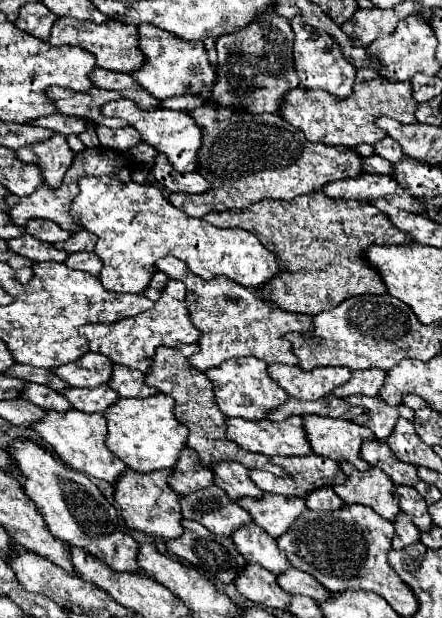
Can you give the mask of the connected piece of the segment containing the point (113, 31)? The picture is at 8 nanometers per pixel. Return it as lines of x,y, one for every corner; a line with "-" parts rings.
59,17
51,27
47,43
53,47
59,45
83,47
85,51
95,55
97,67
117,71
117,73
131,73
143,61
143,55
139,55
139,49
135,47
135,25
119,23
117,19
109,19
107,23
93,23
93,21
79,21
71,17

